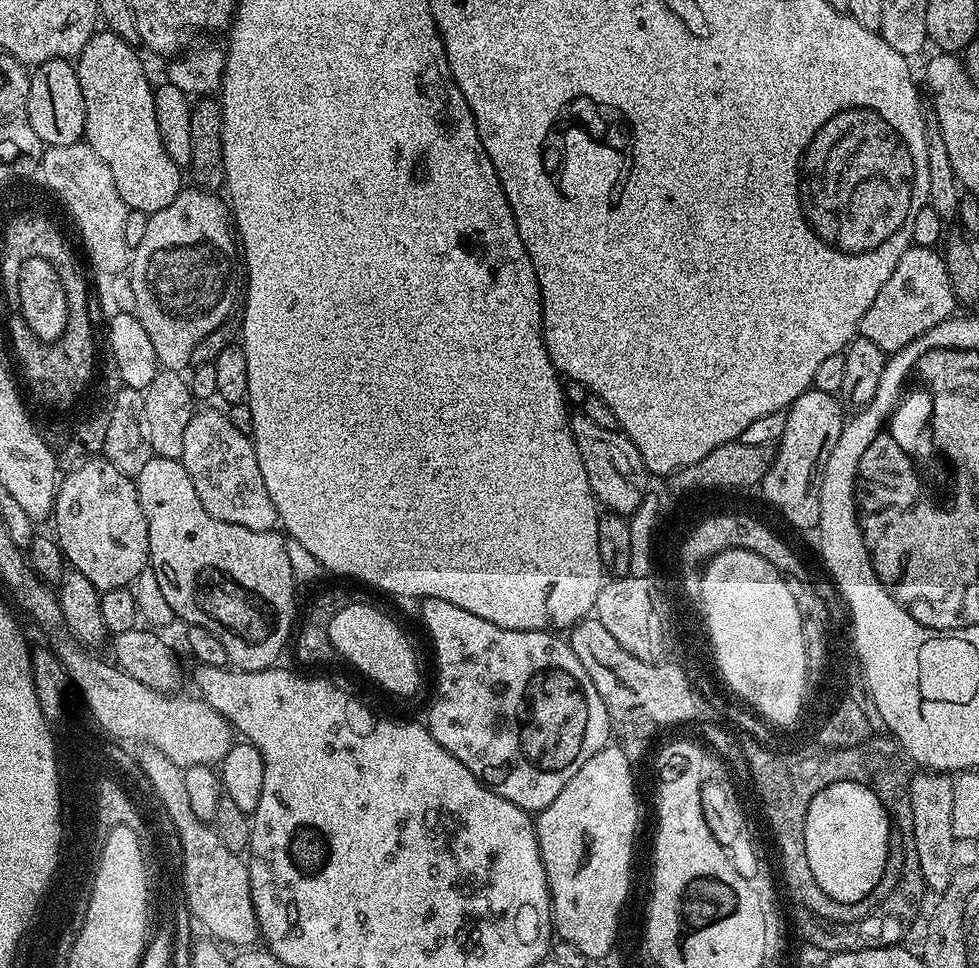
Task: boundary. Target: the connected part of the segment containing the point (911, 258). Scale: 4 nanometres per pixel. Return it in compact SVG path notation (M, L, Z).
M913 246L898 258L894 274L886 278L886 286L878 290L878 298L874 298L870 310L862 314L858 332L875 342L883 352L891 354L910 346L910 342L926 334L926 330L934 330L934 326L949 319L957 308L958 301L943 255L936 248Z

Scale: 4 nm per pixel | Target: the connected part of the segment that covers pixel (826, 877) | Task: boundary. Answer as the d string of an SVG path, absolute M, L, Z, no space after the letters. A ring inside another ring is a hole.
M856 784L828 785L813 796L805 814L806 850L812 856L812 873L832 896L860 896L860 888L868 888L868 880L876 880L876 867L887 860L884 856L884 830L890 818L878 813L876 795L864 792Z

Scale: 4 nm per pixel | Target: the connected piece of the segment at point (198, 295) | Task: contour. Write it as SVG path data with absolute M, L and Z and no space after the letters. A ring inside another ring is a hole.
M199 186L185 187L174 198L174 202L170 202L170 206L166 206L166 210L158 210L149 215L146 222L146 234L142 234L142 242L138 242L136 248L130 252L130 279L134 286L134 297L137 303L135 316L142 322L142 326L146 330L146 334L150 334L150 343L154 345L154 354L156 355L157 365L161 369L169 372L183 373L185 369L192 364L192 351L194 346L198 346L198 342L202 342L202 338L206 338L206 334L210 334L215 328L220 328L224 320L229 319L233 315L232 303L237 303L238 292L236 296L236 264L238 268L238 240L234 235L234 221L230 215L230 208L223 199L222 201L216 197L217 193L212 190L205 190Z

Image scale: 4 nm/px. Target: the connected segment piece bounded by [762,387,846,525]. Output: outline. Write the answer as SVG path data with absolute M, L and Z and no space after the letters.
M811 387L794 401L787 413L786 434L782 434L778 442L776 460L764 475L762 489L781 517L791 516L796 524L808 525L816 520L816 513L820 511L817 482L823 476L827 454L834 450L844 429L846 409L836 396Z

